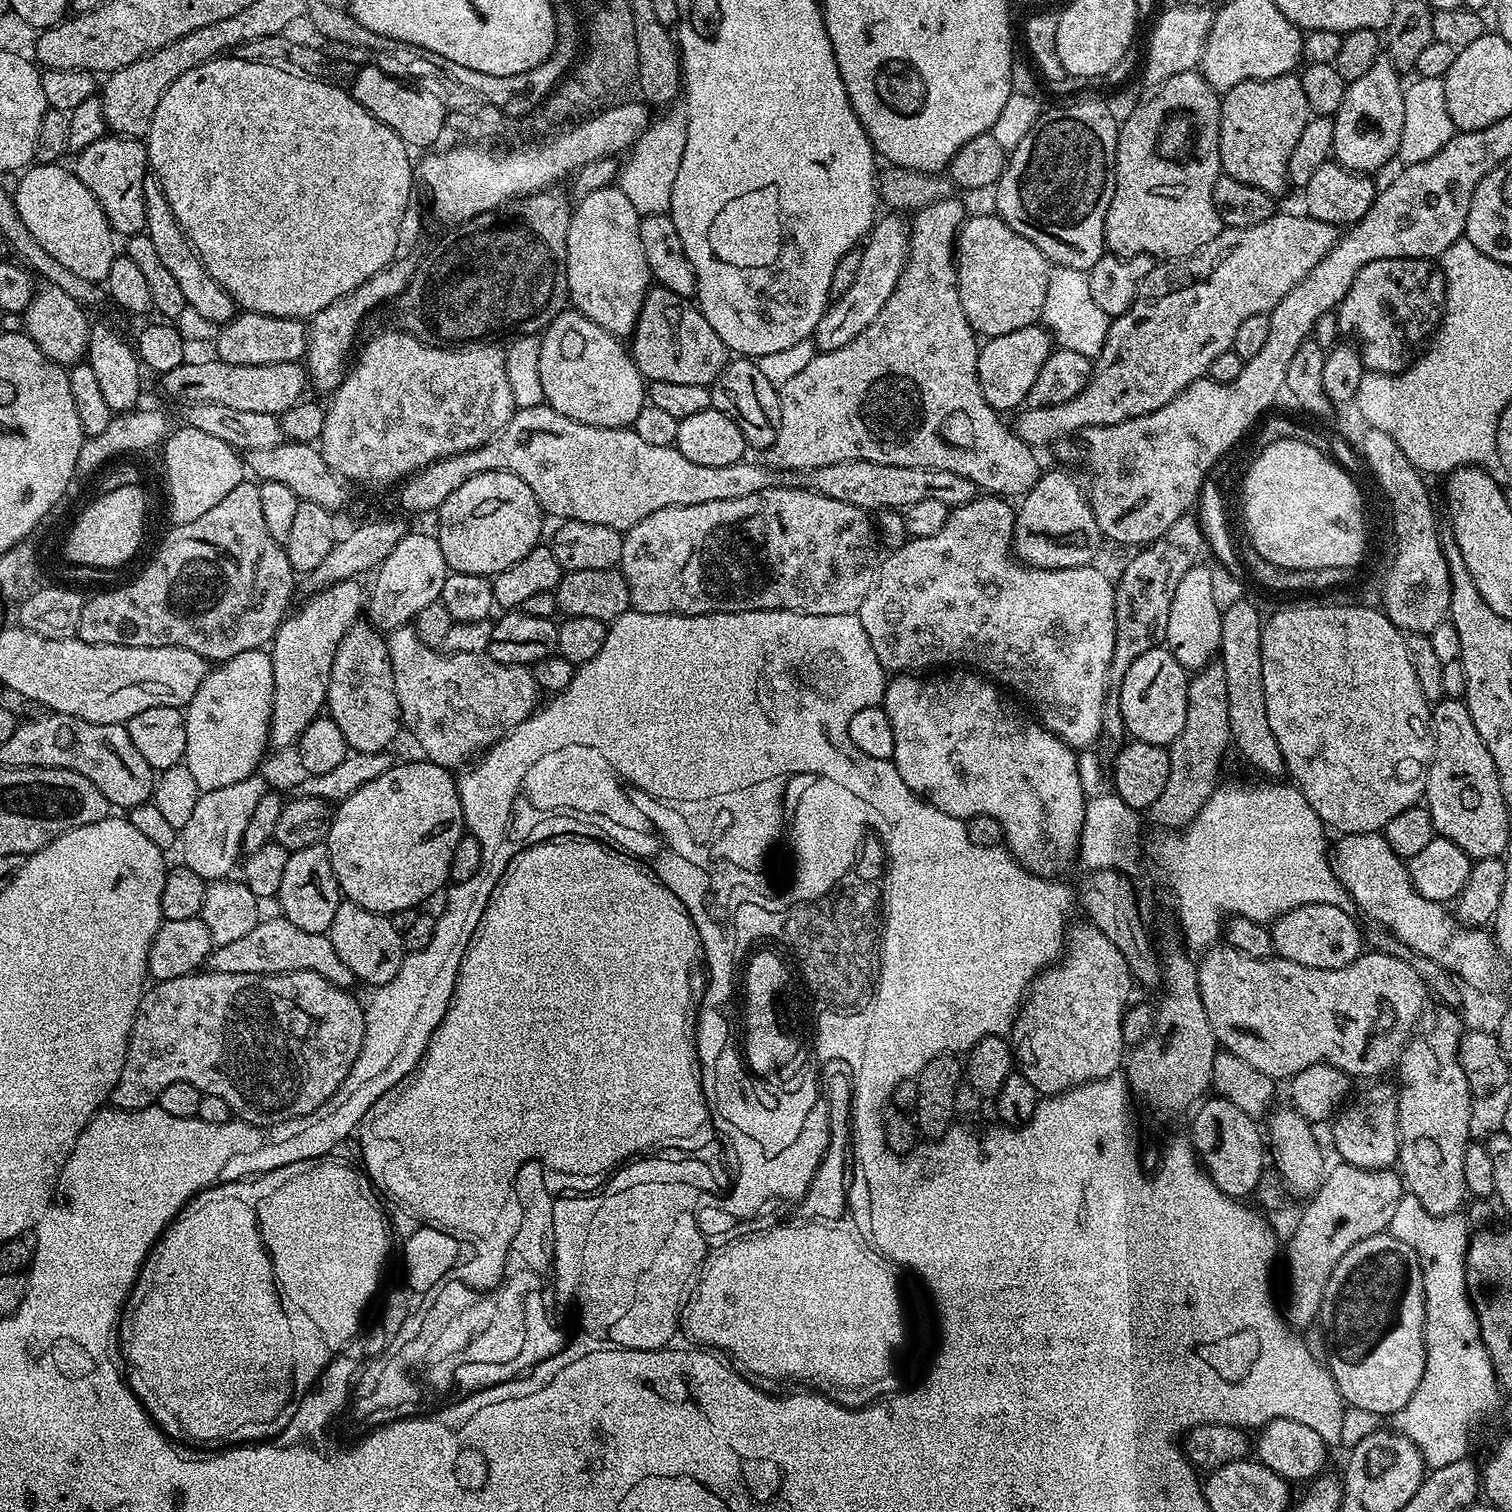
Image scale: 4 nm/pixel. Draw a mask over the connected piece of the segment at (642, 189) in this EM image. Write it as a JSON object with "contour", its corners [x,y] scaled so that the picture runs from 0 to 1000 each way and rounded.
{"contour":[[[452,71],[446,71],[429,81],[415,101],[415,106],[412,106],[409,112],[409,123],[424,144],[438,143],[444,140],[443,128],[446,126],[446,118],[448,118],[448,110],[451,110],[451,102],[454,102],[455,83],[454,73]]]}

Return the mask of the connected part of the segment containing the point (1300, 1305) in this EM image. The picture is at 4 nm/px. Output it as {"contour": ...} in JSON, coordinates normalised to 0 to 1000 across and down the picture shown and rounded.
{"contour":[[[888,769],[884,771],[863,796],[866,796],[852,820],[852,858],[848,860],[848,870],[854,880],[868,878],[870,870],[874,870],[877,848],[880,848],[882,837],[885,837],[890,827],[916,814],[925,795],[930,790],[930,784],[923,774],[899,772]]]}

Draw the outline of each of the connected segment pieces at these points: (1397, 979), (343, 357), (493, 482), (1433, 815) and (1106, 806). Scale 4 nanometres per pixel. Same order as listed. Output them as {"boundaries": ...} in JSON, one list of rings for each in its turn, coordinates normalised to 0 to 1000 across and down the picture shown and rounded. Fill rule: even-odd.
{"boundaries":[[[[812,623],[798,628],[794,632],[796,633],[793,633],[791,638],[791,646],[794,653],[795,665],[798,668],[798,673],[800,673],[800,679],[804,685],[805,691],[809,695],[815,696],[817,698],[821,700],[821,702],[827,702],[827,705],[829,705],[829,708],[835,708],[835,710],[837,710],[841,714],[845,716],[854,715],[854,712],[859,710],[860,708],[862,708],[870,704],[878,704],[880,706],[884,706],[885,708],[889,709],[890,711],[894,713],[897,713],[897,712],[915,712],[913,712],[915,709],[918,709],[920,706],[921,708],[924,706],[929,691],[937,682],[937,677],[938,676],[939,671],[941,671],[942,666],[944,665],[944,661],[946,661],[944,653],[942,651],[941,646],[938,644],[938,642],[935,642],[935,639],[933,639],[931,636],[927,634],[922,634],[919,631],[909,628],[900,629],[899,633],[896,636],[882,642],[872,642],[866,639],[858,639],[858,636],[853,636],[846,634],[837,635],[827,634],[827,631],[821,631],[819,628],[816,628]]],[[[263,171],[259,176],[250,179],[247,184],[242,184],[242,187],[237,189],[237,192],[231,192],[231,194],[224,197],[224,200],[218,200],[216,205],[210,205],[210,208],[205,210],[202,214],[204,218],[202,245],[207,257],[209,256],[215,261],[222,259],[228,252],[229,241],[231,240],[230,232],[232,231],[233,227],[238,220],[238,214],[240,213],[241,209],[245,208],[251,201],[256,202],[261,196],[266,194],[266,192],[269,192],[270,185],[272,183],[273,177],[273,173]]],[[[322,312],[311,316],[311,319],[306,319],[295,332],[288,339],[288,358],[292,361],[292,369],[295,369],[299,378],[306,380],[316,380],[317,381],[327,382],[335,374],[340,374],[343,369],[348,369],[351,364],[353,364],[358,357],[358,345],[358,337],[354,327],[343,316],[337,312]]],[[[966,462],[949,464],[946,468],[946,478],[948,485],[948,491],[947,505],[944,506],[943,534],[947,546],[950,548],[950,552],[955,553],[959,557],[962,557],[962,560],[967,560],[967,562],[973,566],[974,569],[994,567],[996,560],[999,557],[997,553],[999,536],[993,528],[993,520],[991,517],[991,509],[988,507],[988,501],[985,501],[985,496],[983,496],[983,491],[980,491],[978,483],[975,481],[975,475],[972,475],[971,466]]],[[[737,525],[725,526],[717,532],[717,546],[714,552],[714,571],[717,571],[720,575],[737,575],[741,578],[749,578],[751,574],[751,568],[754,566],[754,542],[752,535],[745,533],[742,528]]]]}

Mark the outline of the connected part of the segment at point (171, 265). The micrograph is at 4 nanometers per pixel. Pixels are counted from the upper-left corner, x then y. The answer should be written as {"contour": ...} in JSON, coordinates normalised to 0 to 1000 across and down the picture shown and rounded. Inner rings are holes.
{"contour":[[[99,118],[95,120],[95,133],[97,134],[97,155],[99,157],[99,160],[102,160],[113,183],[117,185],[118,189],[120,191],[120,197],[123,197],[124,203],[139,210],[139,213],[146,216],[150,214],[154,209],[157,208],[157,202],[151,193],[144,187],[142,187],[142,184],[133,175],[132,170],[130,169],[124,156],[115,144],[115,139],[112,139],[112,134],[110,134],[110,128],[105,119]]]}

